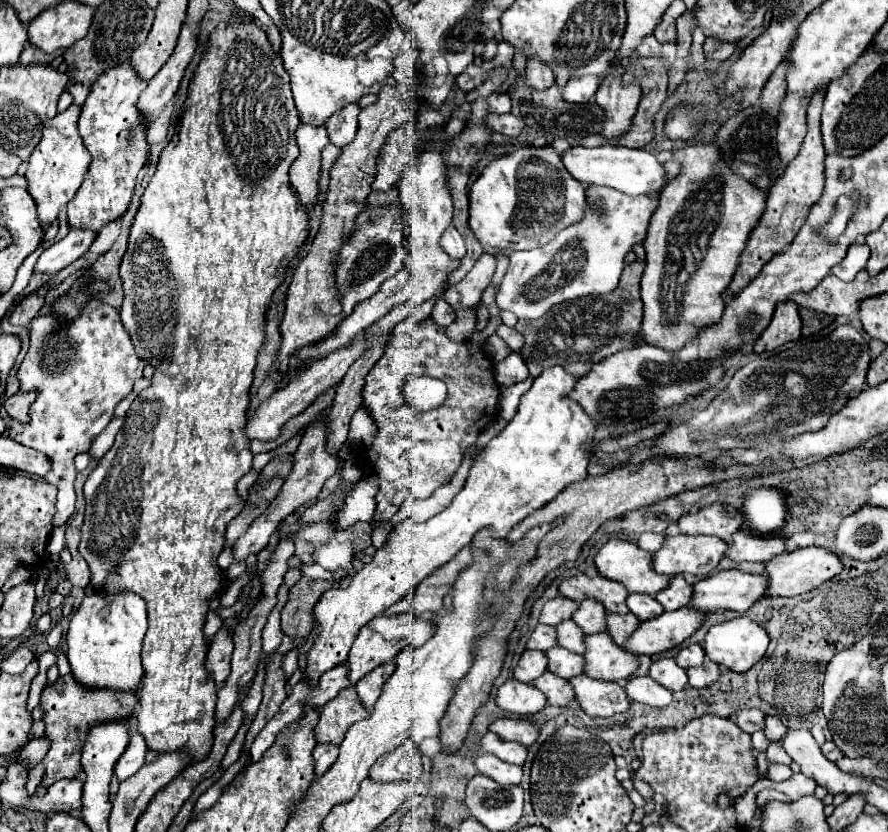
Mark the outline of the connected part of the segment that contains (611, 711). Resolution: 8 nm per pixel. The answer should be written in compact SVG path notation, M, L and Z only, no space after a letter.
M578 675L568 681L576 693L576 701L586 715L592 717L612 717L616 713L628 711L630 703L624 689L612 681L590 679L588 675Z

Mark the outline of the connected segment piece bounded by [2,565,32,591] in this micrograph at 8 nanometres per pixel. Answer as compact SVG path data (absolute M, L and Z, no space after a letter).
M20 565L20 569L4 583L4 587L2 587L2 591L10 591L14 585L20 585L22 581L26 581L26 579L30 579L30 567L26 567L26 565Z

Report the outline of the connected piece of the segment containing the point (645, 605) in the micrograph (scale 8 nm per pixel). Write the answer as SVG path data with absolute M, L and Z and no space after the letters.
M630 593L628 595L628 609L640 621L646 621L646 619L652 619L652 617L658 617L658 615L664 613L662 605L654 597L644 595L644 593Z

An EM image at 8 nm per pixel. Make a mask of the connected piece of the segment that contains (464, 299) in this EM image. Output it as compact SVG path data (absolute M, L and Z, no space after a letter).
M484 253L476 265L470 269L470 273L456 285L450 285L444 293L444 299L454 307L476 307L482 299L482 291L490 283L496 269L496 257Z

